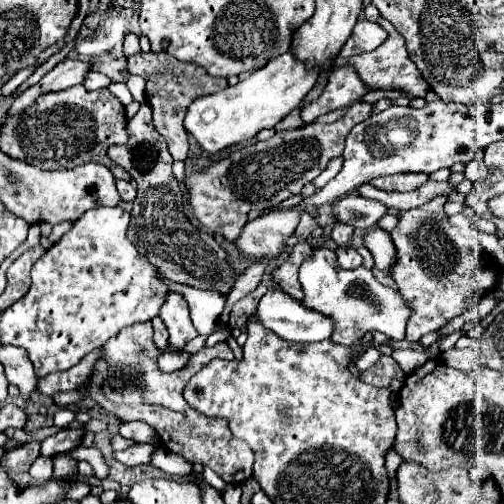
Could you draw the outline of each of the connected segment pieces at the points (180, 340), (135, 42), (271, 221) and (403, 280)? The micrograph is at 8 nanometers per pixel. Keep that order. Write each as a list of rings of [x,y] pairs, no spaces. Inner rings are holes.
[[[167,291],[165,303],[159,309],[159,317],[169,331],[171,351],[181,351],[189,339],[195,339],[199,333],[191,323],[187,299],[177,291]]]
[[[127,33],[125,43],[123,43],[123,53],[125,55],[135,55],[137,51],[139,51],[139,37],[135,33]]]
[[[291,209],[285,213],[269,213],[249,221],[243,229],[243,235],[235,241],[239,253],[251,257],[253,261],[265,257],[277,259],[293,237],[301,215],[303,209]]]
[[[437,195],[417,209],[401,211],[397,215],[397,227],[389,233],[397,251],[397,261],[389,269],[389,277],[411,305],[415,305],[415,313],[407,323],[405,341],[409,343],[417,343],[423,335],[441,329],[453,317],[471,309],[499,279],[499,263],[477,239],[463,235],[449,223],[443,211],[445,201],[445,195]]]

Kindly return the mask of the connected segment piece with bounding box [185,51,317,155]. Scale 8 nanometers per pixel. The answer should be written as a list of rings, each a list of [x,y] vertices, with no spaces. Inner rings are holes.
[[[293,53],[275,57],[265,67],[253,71],[245,81],[225,87],[217,93],[197,97],[185,115],[185,127],[199,143],[205,155],[215,155],[225,147],[253,139],[261,129],[273,129],[283,117],[301,105],[305,95],[313,89],[317,79],[315,71],[305,71]]]

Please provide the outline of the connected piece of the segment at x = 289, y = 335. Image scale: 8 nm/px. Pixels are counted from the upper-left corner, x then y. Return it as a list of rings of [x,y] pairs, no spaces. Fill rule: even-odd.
[[[269,291],[259,301],[255,319],[291,343],[311,343],[331,337],[331,321],[327,321],[327,317],[303,309],[297,299],[287,297],[283,291]]]

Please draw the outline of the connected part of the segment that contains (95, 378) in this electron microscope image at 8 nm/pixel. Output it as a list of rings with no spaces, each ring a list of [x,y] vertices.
[[[151,321],[147,323],[135,323],[129,325],[125,329],[121,329],[115,337],[111,337],[103,347],[101,347],[101,357],[97,359],[91,375],[89,375],[89,385],[85,389],[79,391],[59,391],[53,395],[53,403],[59,407],[67,407],[67,405],[77,405],[81,399],[93,399],[99,407],[103,407],[107,413],[113,413],[117,419],[121,421],[135,421],[141,419],[145,423],[149,423],[157,435],[159,441],[165,443],[163,447],[183,455],[189,463],[199,463],[205,467],[211,467],[225,483],[243,483],[245,479],[249,479],[249,471],[253,471],[253,453],[251,447],[245,441],[239,441],[237,437],[233,437],[227,421],[223,417],[205,417],[203,413],[199,413],[197,409],[193,409],[185,399],[183,399],[183,389],[187,385],[187,381],[203,367],[207,365],[211,359],[219,357],[219,359],[233,359],[233,351],[229,349],[227,343],[219,343],[215,347],[205,347],[199,353],[191,355],[189,363],[183,369],[171,371],[171,373],[163,373],[157,365],[157,357],[161,355],[161,351],[155,347],[153,343],[153,327]]]

